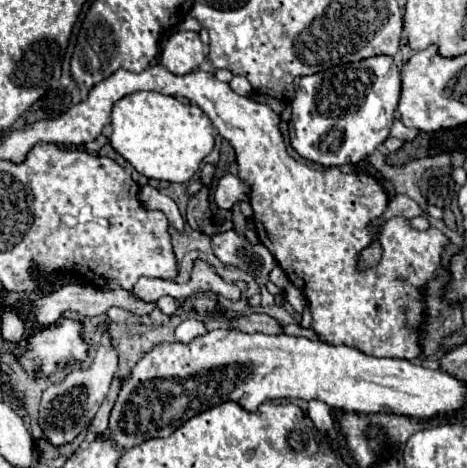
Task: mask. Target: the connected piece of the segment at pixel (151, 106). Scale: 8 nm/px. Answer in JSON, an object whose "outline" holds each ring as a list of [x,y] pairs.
{"outline":[[[134,92],[112,108],[110,144],[146,178],[188,182],[214,148],[214,128],[198,106],[182,104],[158,92]]]}

